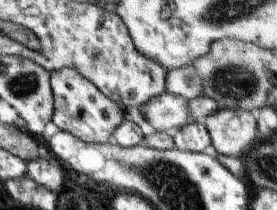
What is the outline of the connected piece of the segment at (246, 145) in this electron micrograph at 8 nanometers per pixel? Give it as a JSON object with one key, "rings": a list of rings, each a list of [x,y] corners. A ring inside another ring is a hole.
{"rings":[[[220,109],[203,123],[211,136],[212,151],[243,158],[261,138],[256,117],[246,109]]]}

